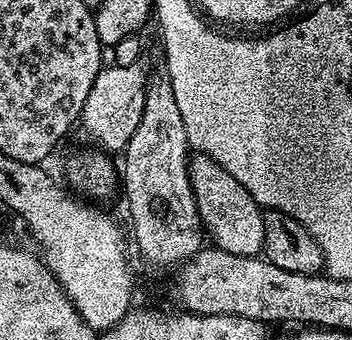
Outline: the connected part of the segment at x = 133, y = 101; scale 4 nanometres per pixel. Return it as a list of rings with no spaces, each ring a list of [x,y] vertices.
[[[137,62],[130,66],[116,64],[115,67],[101,67],[98,78],[94,78],[94,86],[90,86],[90,94],[86,97],[86,106],[80,111],[78,124],[97,144],[95,147],[105,153],[123,153],[130,138],[134,138],[134,130],[138,130],[150,75],[149,69],[144,69],[142,65]]]

